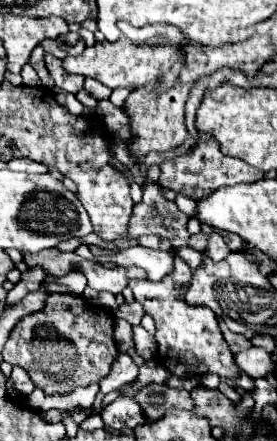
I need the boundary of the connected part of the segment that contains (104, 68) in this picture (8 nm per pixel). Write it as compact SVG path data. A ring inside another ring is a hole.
M120 21L117 25L122 32L122 38L118 38L116 42L96 42L94 46L86 48L80 56L68 56L64 60L66 72L96 78L110 88L132 84L144 86L148 82L158 82L162 90L166 86L170 88L182 68L182 50L186 46L184 34L176 26L166 24L135 28L127 22ZM158 38L164 38L164 44L156 44Z

